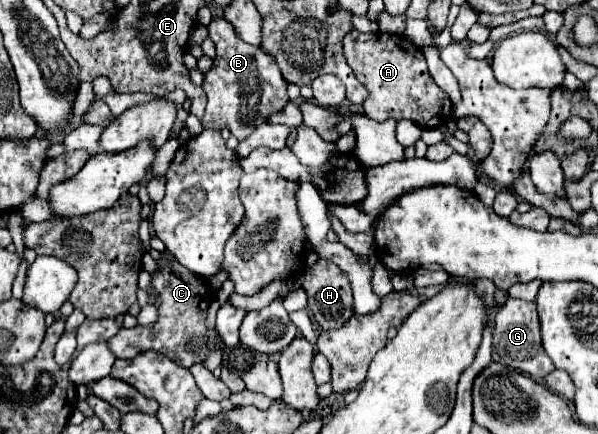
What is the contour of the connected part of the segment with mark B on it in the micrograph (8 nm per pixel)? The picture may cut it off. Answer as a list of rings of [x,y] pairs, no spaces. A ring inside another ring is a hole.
[[[214,17],[208,25],[208,37],[216,45],[216,59],[212,69],[204,75],[202,89],[206,91],[208,105],[202,117],[204,129],[224,129],[230,127],[232,135],[238,141],[244,141],[256,125],[264,123],[270,113],[280,111],[288,101],[286,81],[282,79],[280,67],[274,63],[274,57],[254,47],[242,39],[238,39],[234,25],[228,23],[224,17]],[[242,105],[244,105],[244,119],[242,119]]]

